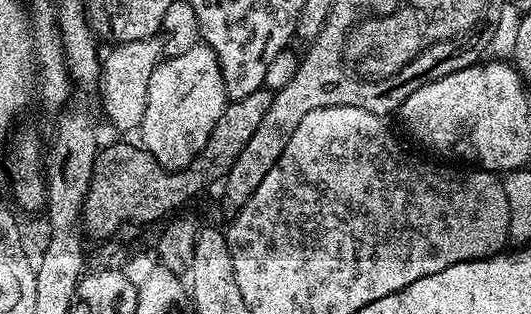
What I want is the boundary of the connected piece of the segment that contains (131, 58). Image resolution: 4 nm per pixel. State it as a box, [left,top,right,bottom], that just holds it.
[101,36,163,131]

